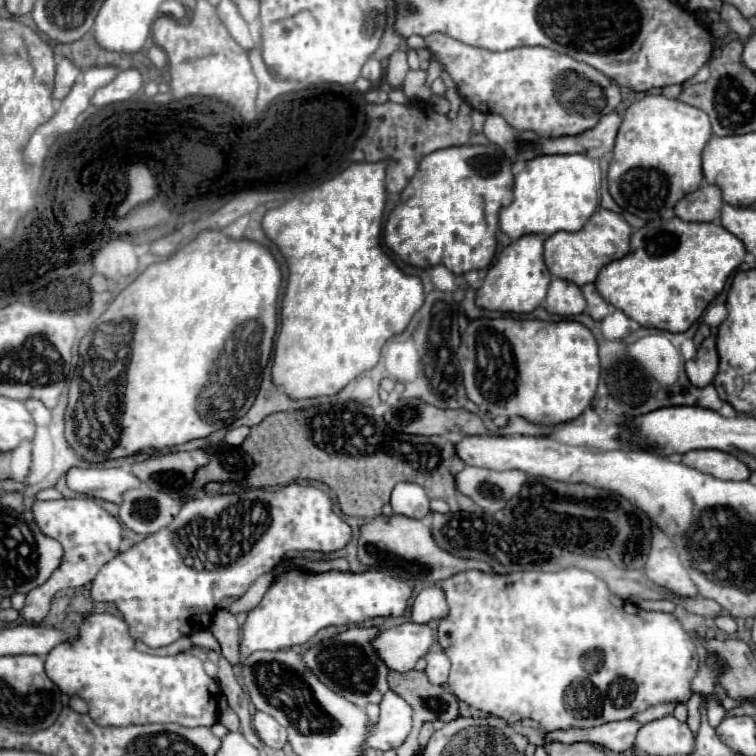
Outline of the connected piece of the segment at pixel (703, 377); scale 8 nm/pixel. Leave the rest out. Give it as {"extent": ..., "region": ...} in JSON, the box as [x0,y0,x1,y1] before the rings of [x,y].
{"extent":[686,336,718,388],"region":[[[708,336],[702,342],[702,354],[698,352],[696,358],[686,362],[686,374],[690,378],[690,382],[696,388],[708,386],[718,370],[718,354],[716,354],[716,342],[712,336]]]}

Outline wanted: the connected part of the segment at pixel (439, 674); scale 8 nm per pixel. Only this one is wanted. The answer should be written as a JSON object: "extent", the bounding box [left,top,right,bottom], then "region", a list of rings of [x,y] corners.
{"extent":[426,650,450,684],"region":[[[438,650],[438,652],[428,652],[426,654],[426,674],[430,678],[430,682],[436,682],[436,684],[446,684],[448,680],[448,674],[450,674],[450,660],[448,656]]]}

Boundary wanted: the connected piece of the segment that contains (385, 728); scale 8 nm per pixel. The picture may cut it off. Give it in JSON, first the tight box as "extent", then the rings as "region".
{"extent":[368,692,412,750],"region":[[[386,692],[380,702],[380,720],[372,724],[368,746],[374,750],[398,750],[412,730],[412,706],[396,692]]]}

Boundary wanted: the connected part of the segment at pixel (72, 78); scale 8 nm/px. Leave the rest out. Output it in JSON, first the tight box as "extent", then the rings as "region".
{"extent":[54,58,80,100],"region":[[[62,58],[56,66],[56,82],[54,82],[54,100],[62,100],[70,90],[72,86],[76,84],[76,78],[78,78],[80,70],[68,60],[68,58]]]}

